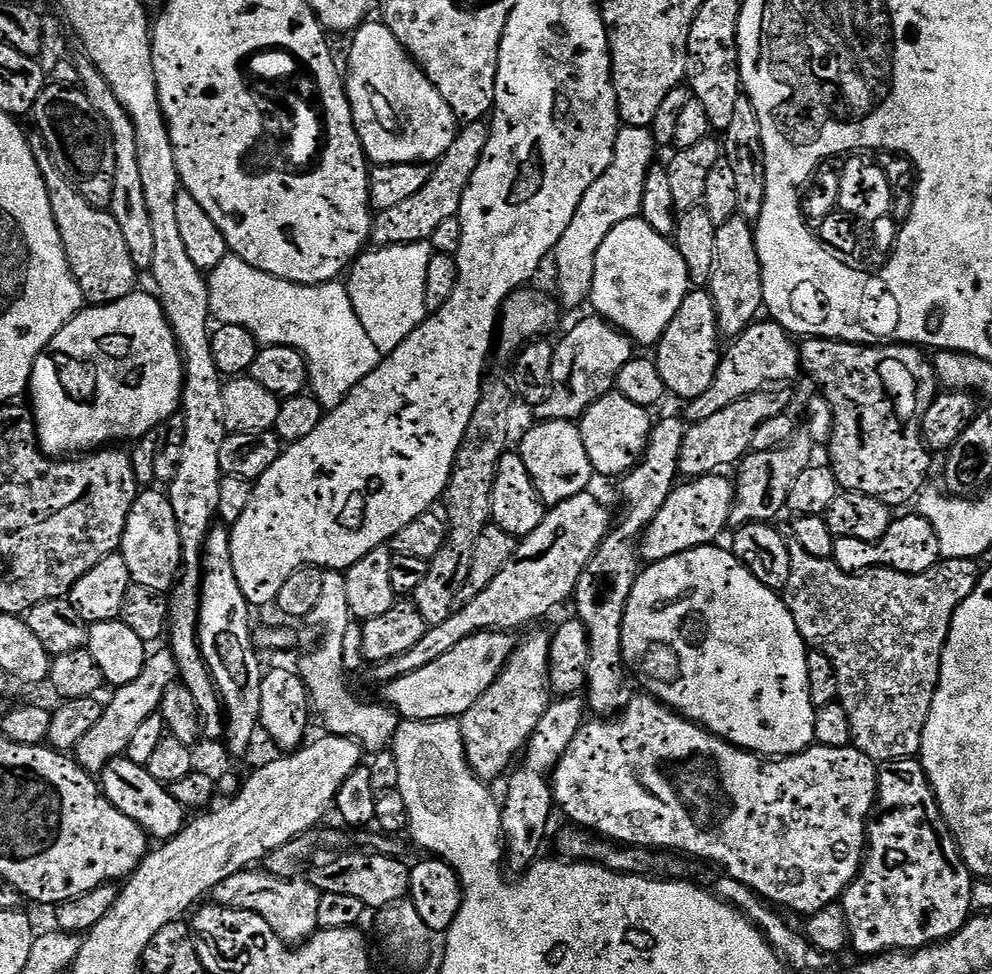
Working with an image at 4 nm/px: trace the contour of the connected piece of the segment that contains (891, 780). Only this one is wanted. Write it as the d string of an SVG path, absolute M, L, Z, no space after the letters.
M919 759L883 761L879 765L876 774L876 807L873 808L868 821L864 862L860 865L860 873L852 881L849 888L844 891L842 897L842 907L848 919L848 938L851 951L856 951L858 954L857 957L871 958L873 956L882 956L885 952L915 952L917 948L926 948L930 944L938 944L942 940L949 940L954 933L962 930L962 926L967 924L973 915L973 883L974 877L972 871L966 866L966 862L960 853L960 847L956 845L956 840L952 837L950 826L946 822L946 818L936 801L932 783L928 781L928 775L924 773L924 768L920 765Z

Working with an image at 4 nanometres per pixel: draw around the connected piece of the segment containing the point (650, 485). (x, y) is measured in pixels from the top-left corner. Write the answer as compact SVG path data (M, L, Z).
M679 415L676 416L655 421L648 439L648 449L640 463L619 481L620 492L624 495L624 513L621 516L619 513L612 531L600 543L586 570L582 570L582 578L578 578L574 593L574 616L586 626L590 642L586 704L600 718L611 718L623 712L634 695L633 677L624 662L622 650L622 622L626 618L630 590L634 590L634 582L642 571L642 557L638 545L644 529L652 525L658 510L662 510L666 498L678 483L680 451L686 424Z

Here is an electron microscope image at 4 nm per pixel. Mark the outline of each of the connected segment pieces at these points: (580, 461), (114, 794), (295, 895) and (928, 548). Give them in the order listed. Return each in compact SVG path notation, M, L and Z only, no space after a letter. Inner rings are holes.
M541 420L533 425L533 428L521 438L518 451L522 462L526 462L526 470L530 470L530 478L534 478L534 486L544 499L545 505L566 502L566 498L574 498L589 491L588 483L594 480L594 473L590 454L586 454L586 445L582 442L579 427L571 420Z
M126 758L111 760L104 767L104 771L99 773L98 783L104 797L118 810L122 810L122 814L126 814L126 818L134 818L134 822L138 826L142 826L149 837L156 839L157 836L157 841L160 842L171 840L184 828L186 810L175 800L165 785L159 784L149 774L145 765L135 764Z
M245 870L218 882L210 896L224 908L237 908L243 912L258 914L258 918L266 918L278 938L282 938L289 946L303 944L320 928L318 902L321 892L304 878L272 876L267 870Z
M919 514L893 519L890 530L882 534L882 538L873 544L862 542L858 538L836 537L832 559L843 572L859 574L869 568L893 568L906 575L922 574L940 563L942 557L939 550L938 534L934 527Z

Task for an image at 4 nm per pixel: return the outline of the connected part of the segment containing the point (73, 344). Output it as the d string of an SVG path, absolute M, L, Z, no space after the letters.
M143 290L131 292L126 298L122 298L113 304L101 304L99 306L88 306L77 312L76 317L38 354L38 358L32 367L32 379L30 381L30 411L32 419L36 421L36 439L40 446L40 451L46 456L53 458L68 458L73 454L84 454L89 450L100 450L111 440L129 440L135 442L140 437L148 433L155 433L159 424L164 424L172 415L179 413L184 399L184 358L180 354L180 348L176 345L176 336L172 333L170 322L164 313L164 307L160 304L155 295L147 296Z

